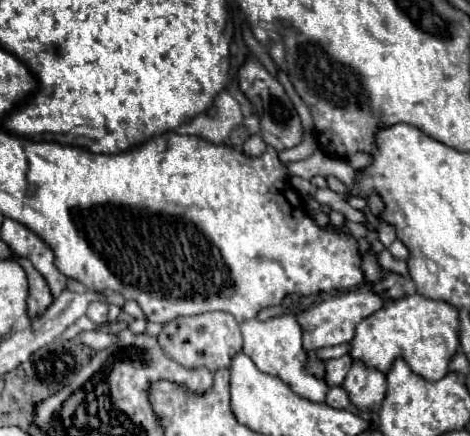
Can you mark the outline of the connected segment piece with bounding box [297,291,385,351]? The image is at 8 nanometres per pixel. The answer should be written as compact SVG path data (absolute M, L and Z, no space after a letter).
M345 291L341 295L333 295L321 303L313 303L309 309L297 313L297 321L303 329L303 347L307 351L311 349L321 349L321 347L331 347L331 345L341 345L341 343L349 343L355 335L355 325L369 317L371 313L375 313L377 309L381 309L381 305L385 303L383 297L367 291L367 293L359 293L359 291Z

